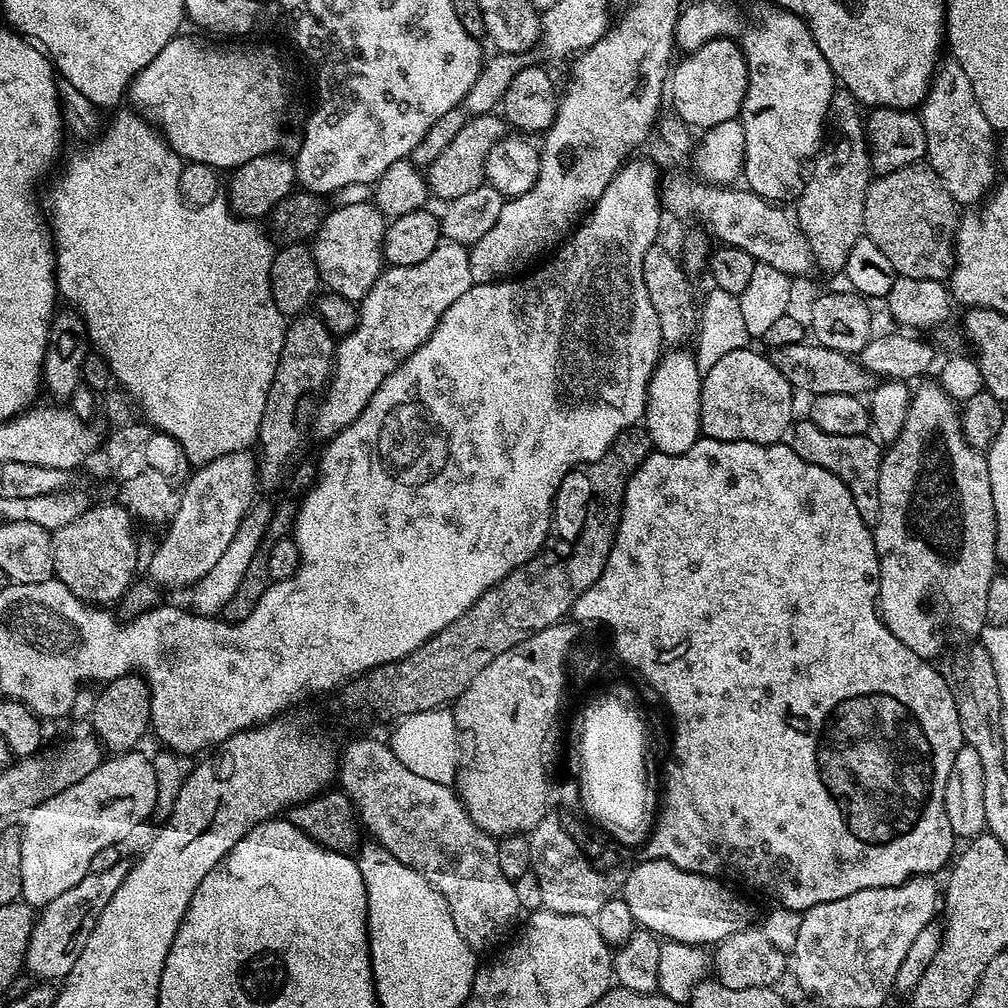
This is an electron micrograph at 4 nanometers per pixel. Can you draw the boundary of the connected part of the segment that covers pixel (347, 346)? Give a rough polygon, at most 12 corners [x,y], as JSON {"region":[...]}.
{"region":[[441,242],[372,283],[312,432],[350,426],[474,281]]}

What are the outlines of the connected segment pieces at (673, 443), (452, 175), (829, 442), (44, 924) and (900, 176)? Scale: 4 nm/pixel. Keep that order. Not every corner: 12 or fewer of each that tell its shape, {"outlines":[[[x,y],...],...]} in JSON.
{"outlines":[[[665,351],[648,379],[643,427],[655,451],[701,439],[695,359]],[[499,115],[465,119],[426,168],[427,191],[447,202],[482,184],[501,143]],[[807,418],[790,428],[798,458],[850,490],[862,522],[882,514],[882,448],[871,435],[826,434]],[[128,868],[84,876],[43,905],[24,968],[44,982],[74,970]],[[923,163],[877,175],[863,235],[896,276],[947,281],[958,205]]]}

